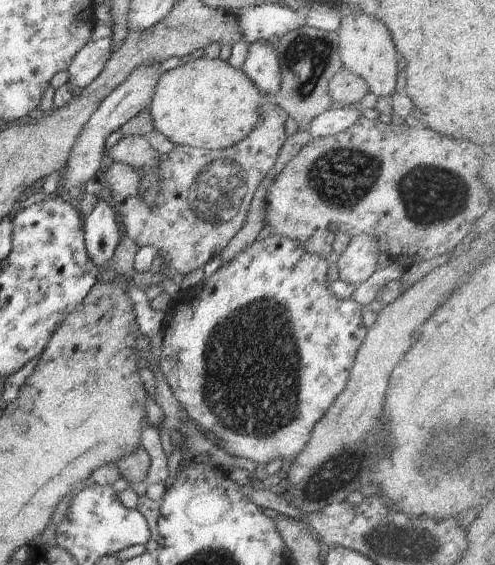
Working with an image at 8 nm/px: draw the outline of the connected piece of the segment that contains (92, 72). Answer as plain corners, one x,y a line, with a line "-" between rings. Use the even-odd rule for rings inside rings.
95,21
89,41
73,56
69,67
69,80
55,90
55,108
62,108
72,100
73,87
86,88
104,69
112,56
112,28
109,24

